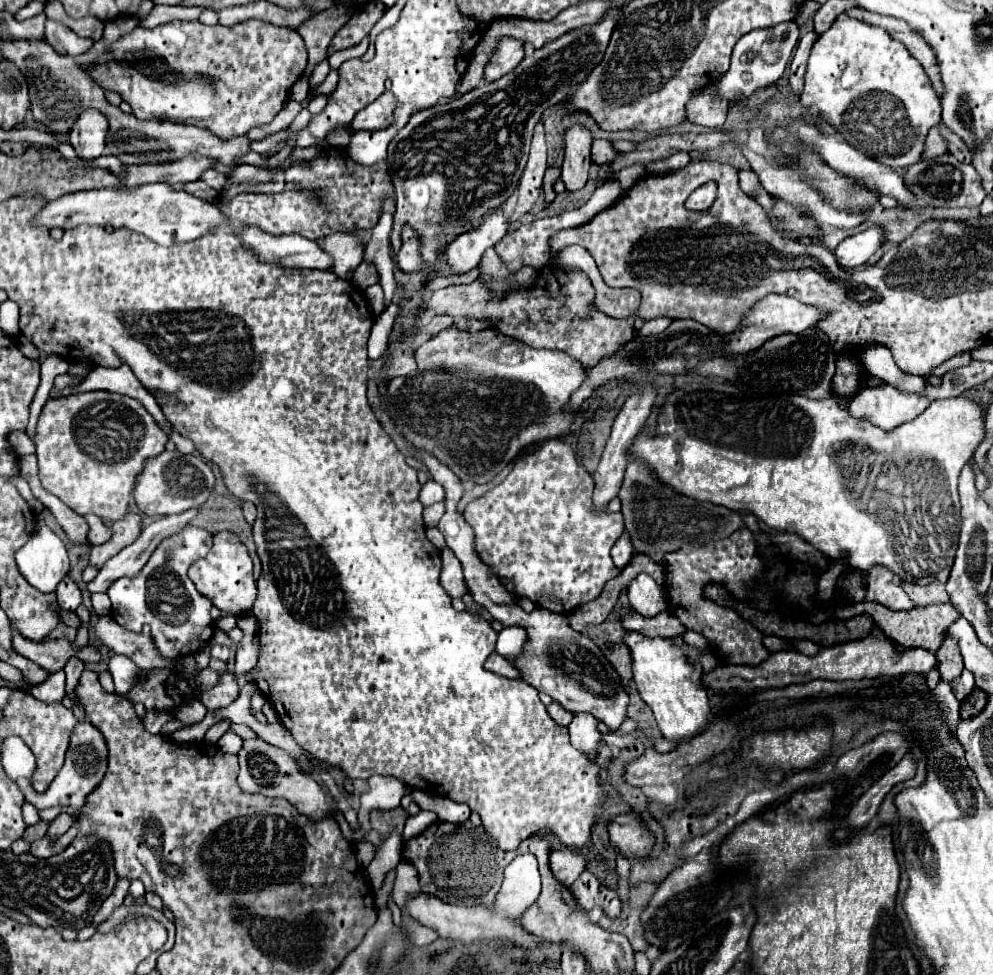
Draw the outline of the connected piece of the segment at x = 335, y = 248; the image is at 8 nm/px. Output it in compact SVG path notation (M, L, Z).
M331 233L327 237L319 237L315 241L327 255L331 255L333 265L329 267L343 281L351 281L353 271L363 261L363 241L353 237L351 233Z

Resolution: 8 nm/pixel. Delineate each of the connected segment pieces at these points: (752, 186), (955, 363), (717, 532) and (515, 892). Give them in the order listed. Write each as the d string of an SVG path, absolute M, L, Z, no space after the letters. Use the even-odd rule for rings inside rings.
M741 169L739 175L741 175L741 177L739 177L741 189L743 189L749 197L755 197L755 199L767 209L767 213L773 211L773 207L775 207L775 199L769 197L769 193L767 193L767 191L763 189L763 185L759 183L757 175L755 175L751 169Z
M961 353L961 355L955 355L955 357L951 357L949 361L941 363L933 373L935 373L935 375L943 375L943 373L947 373L947 371L951 371L951 369L965 367L965 365L969 365L969 363L971 363L971 355L969 355L969 353Z
M633 457L627 465L619 499L625 519L625 531L629 533L633 551L637 555L647 555L655 563L663 563L667 553L673 553L683 545L705 545L727 539L735 531L745 527L743 513L677 493L673 487L661 483L659 477L655 477L655 473L647 467L647 463L637 457Z
M519 855L505 867L503 883L499 893L495 895L493 905L451 905L441 901L439 897L417 893L407 899L403 911L417 923L435 929L443 939L455 939L463 945L471 945L475 941L513 941L513 945L519 949L535 951L541 949L543 943L523 927L521 917L537 901L539 893L541 879L537 871L537 859L533 855Z

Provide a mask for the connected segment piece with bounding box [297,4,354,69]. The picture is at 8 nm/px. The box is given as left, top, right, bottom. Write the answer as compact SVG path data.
M336 4L331 8L313 15L309 21L305 21L297 33L303 37L307 51L309 51L309 65L311 69L327 57L327 47L337 31L349 21L354 14L354 8Z

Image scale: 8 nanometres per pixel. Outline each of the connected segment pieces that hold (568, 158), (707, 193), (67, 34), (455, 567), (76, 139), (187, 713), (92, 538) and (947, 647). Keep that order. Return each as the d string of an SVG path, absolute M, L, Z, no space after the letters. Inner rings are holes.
M575 123L569 129L565 129L563 141L565 141L565 159L561 167L561 179L567 191L577 191L587 183L593 135L585 125Z
M711 181L701 185L699 189L695 189L689 199L685 201L685 207L687 209L693 209L693 211L703 211L703 209L709 209L711 207L711 201L715 201L715 195L717 195L717 185Z
M47 21L47 25L45 25L45 41L63 57L83 55L93 45L93 39L79 37L77 33L73 33L65 25L59 25L57 21Z
M449 547L441 549L441 561L443 561L441 587L447 591L447 595L453 599L469 595L469 587L467 587L467 581L463 577L463 565Z
M87 109L75 119L69 131L69 143L75 147L81 159L99 157L105 151L107 127L109 121L107 117L103 117L103 113L99 113L97 109Z
M191 699L191 701L187 701L187 705L175 709L175 717L185 725L201 723L203 717L205 717L205 705L197 699Z
M85 515L85 521L89 523L89 543L101 545L111 537L111 531L103 525L103 521L95 515Z
M943 641L943 645L939 647L937 651L937 657L939 657L939 673L941 673L941 679L949 685L955 683L955 679L959 679L961 671L963 671L963 661L959 657L959 649L955 649L955 643L953 641Z

